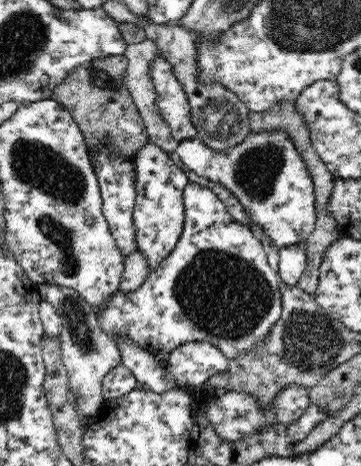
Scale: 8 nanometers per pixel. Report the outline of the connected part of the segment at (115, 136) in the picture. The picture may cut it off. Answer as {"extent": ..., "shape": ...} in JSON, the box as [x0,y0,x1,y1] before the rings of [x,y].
{"extent":[50,55,148,160],"shape":[[[123,55],[105,56],[92,63],[85,62],[79,68],[71,70],[50,97],[50,100],[59,102],[71,113],[83,131],[83,138],[90,152],[99,150],[97,146],[105,144],[106,140],[112,146],[112,154],[125,160],[148,143],[145,123],[123,84],[127,66],[128,60]]]}

